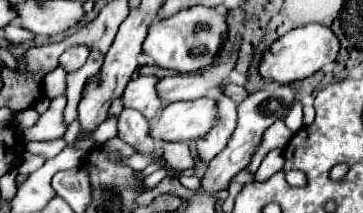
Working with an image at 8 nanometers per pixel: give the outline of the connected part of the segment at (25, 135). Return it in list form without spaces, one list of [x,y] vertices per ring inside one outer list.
[[[64,96],[52,100],[50,108],[39,117],[34,126],[21,130],[23,140],[29,142],[64,138],[68,128],[64,122],[64,104],[66,104]]]

